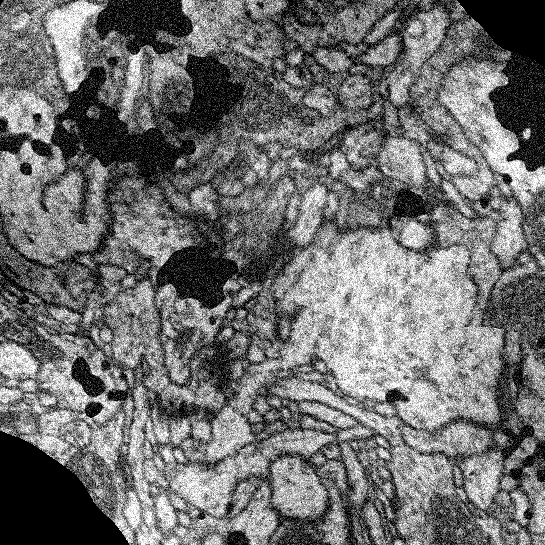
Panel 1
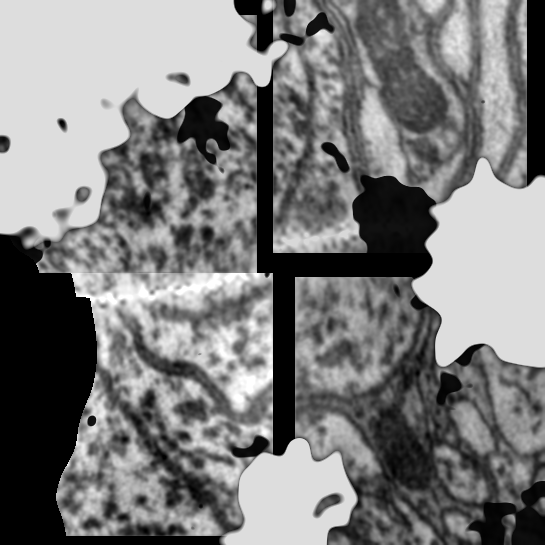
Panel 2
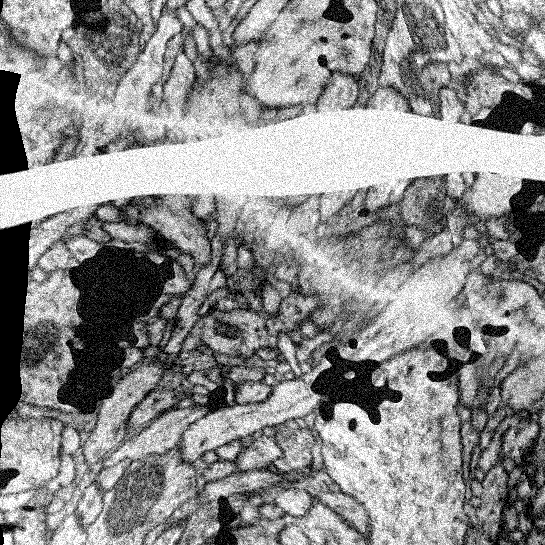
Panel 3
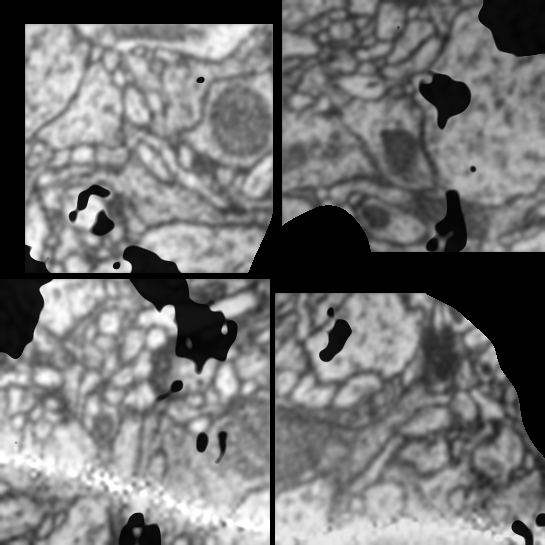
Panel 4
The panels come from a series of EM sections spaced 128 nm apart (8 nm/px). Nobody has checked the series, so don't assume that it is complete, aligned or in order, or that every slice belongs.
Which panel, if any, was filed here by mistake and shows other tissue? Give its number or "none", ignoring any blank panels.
2

